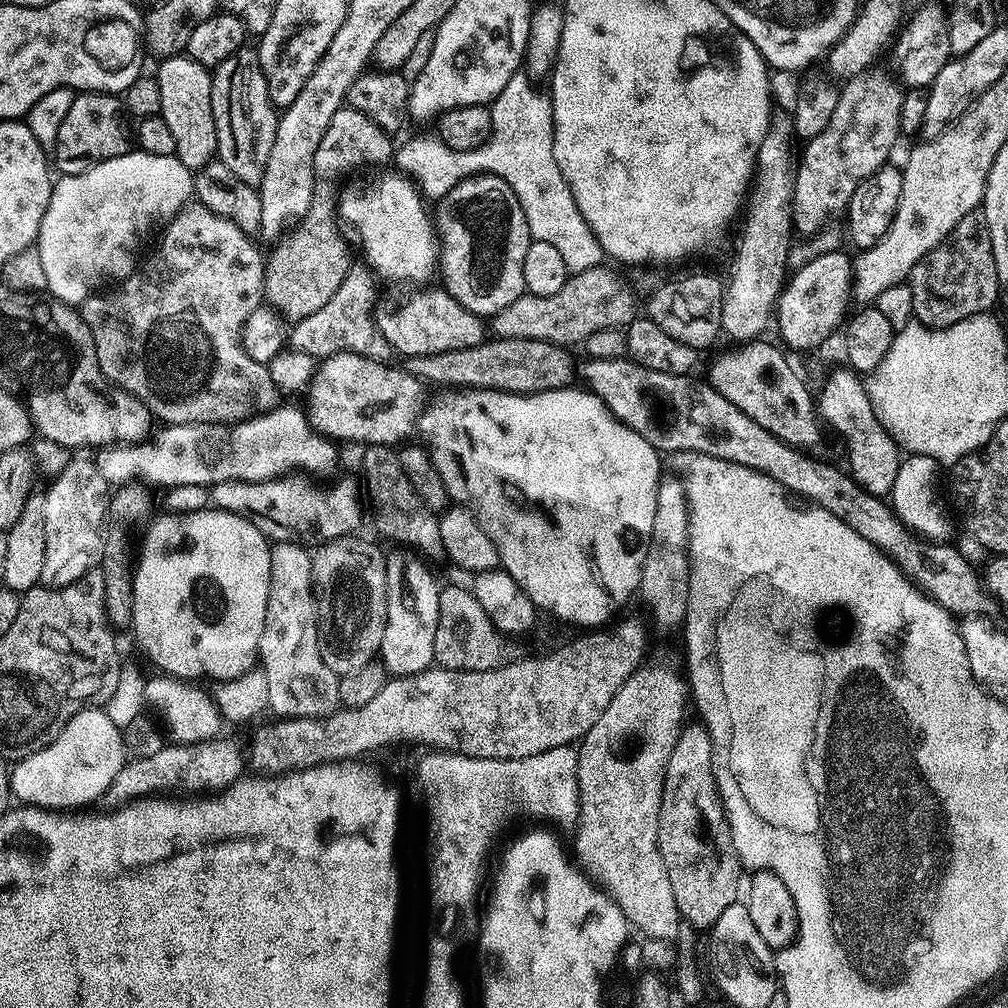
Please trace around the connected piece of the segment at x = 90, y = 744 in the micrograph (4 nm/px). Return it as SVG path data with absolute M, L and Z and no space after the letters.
M103 707L83 708L78 714L74 714L74 718L70 718L70 722L66 722L66 726L62 726L58 738L54 738L50 746L15 761L10 772L12 795L21 805L33 808L84 810L103 797L110 782L114 782L118 770L122 770L125 763L126 749L122 729L110 722Z

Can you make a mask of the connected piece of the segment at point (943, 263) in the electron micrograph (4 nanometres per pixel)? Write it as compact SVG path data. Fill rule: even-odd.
M977 210L966 214L966 218L962 218L962 222L958 222L954 239L929 252L923 260L918 261L906 282L914 294L912 315L919 323L925 324L928 328L945 328L954 322L962 322L962 318L967 316L992 310L996 299L1000 296L1002 285L996 273L994 246L990 242L990 230L986 226L983 211Z

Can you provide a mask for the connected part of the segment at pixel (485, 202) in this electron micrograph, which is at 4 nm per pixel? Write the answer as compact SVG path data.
M481 174L460 180L435 205L438 276L463 308L481 318L493 318L526 292L522 262L532 244L530 226L518 194L502 178Z

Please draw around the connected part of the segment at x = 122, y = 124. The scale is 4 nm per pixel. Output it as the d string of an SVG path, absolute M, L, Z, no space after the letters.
M80 92L73 95L70 110L58 131L54 151L55 171L60 176L82 174L98 166L98 162L106 162L133 151L134 136L130 124L128 128L124 118L126 119L125 106L119 95L107 92Z

